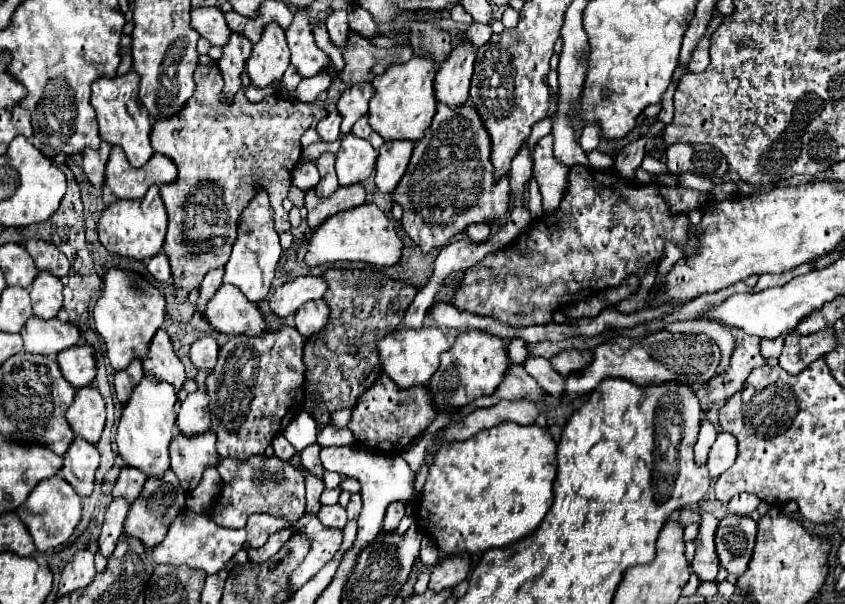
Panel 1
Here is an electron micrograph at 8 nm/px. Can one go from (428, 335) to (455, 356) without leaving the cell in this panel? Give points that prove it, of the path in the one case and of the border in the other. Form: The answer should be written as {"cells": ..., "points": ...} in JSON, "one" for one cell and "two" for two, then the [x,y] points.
{"cells":"two","points":[[428,385],[430,379],[434,376],[434,373],[436,373],[438,367],[440,366],[441,356],[452,345]]}

